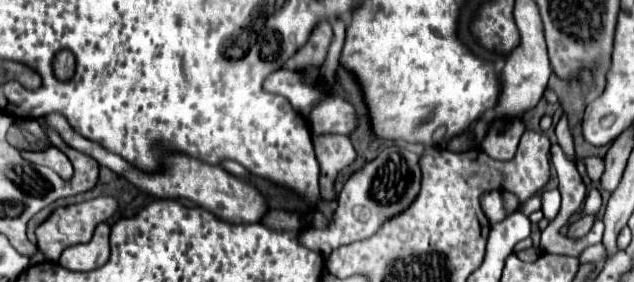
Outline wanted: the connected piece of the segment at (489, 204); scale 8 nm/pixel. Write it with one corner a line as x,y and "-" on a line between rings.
485,193
481,197
481,207
483,207
483,213
487,215
487,219
491,223
497,223
497,221
503,221
509,213
505,209
505,203
503,203
503,195
501,193

